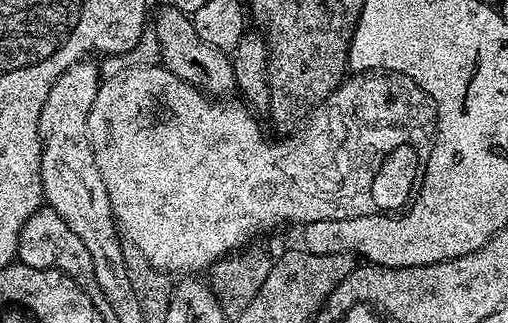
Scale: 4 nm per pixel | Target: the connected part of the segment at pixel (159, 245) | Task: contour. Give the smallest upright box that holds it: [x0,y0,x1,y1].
[88,63,436,275]

